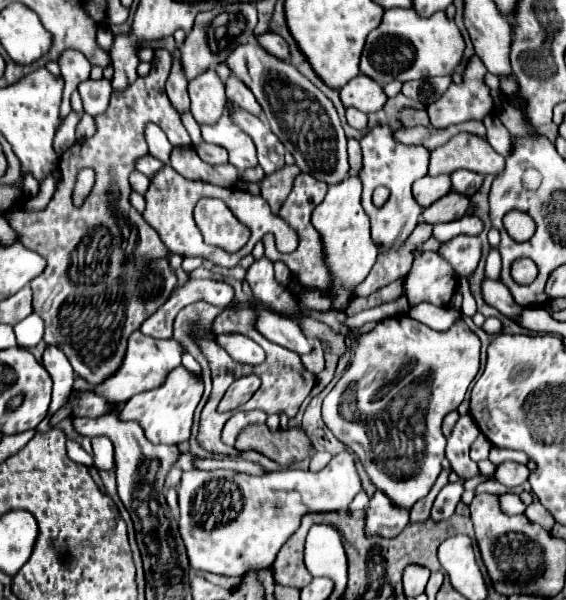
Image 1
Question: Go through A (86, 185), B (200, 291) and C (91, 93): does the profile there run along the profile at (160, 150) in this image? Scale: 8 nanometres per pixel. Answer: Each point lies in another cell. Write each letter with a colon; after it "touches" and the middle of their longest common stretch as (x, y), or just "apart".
A: apart
B: touches (163, 133)
C: apart

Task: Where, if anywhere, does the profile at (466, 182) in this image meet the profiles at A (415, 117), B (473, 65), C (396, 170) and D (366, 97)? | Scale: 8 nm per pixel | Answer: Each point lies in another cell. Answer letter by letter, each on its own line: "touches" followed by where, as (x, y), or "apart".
A: apart
B: apart
C: apart
D: apart

